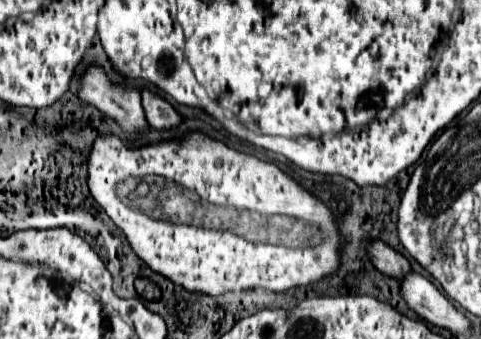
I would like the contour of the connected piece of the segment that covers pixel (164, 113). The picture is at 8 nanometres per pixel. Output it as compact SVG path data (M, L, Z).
M143 89L141 97L143 97L145 117L147 117L151 127L155 127L155 129L169 129L169 127L179 125L179 113L171 107L169 101L165 101L163 97L155 95L149 89Z

